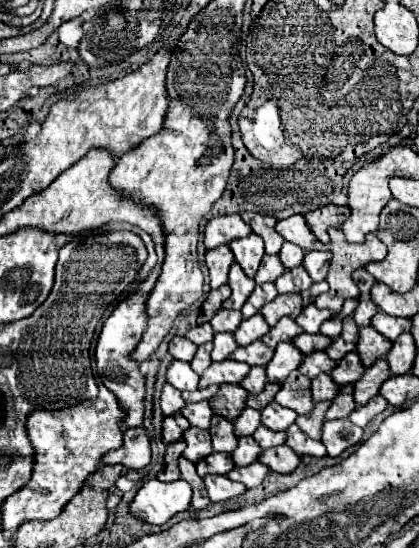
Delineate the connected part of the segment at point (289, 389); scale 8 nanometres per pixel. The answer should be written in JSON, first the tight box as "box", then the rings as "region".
{"box":[274,370,312,414],"region":[[[294,370],[282,384],[280,392],[274,398],[278,404],[292,408],[298,414],[308,414],[312,410],[312,396],[310,396],[310,380]]]}

